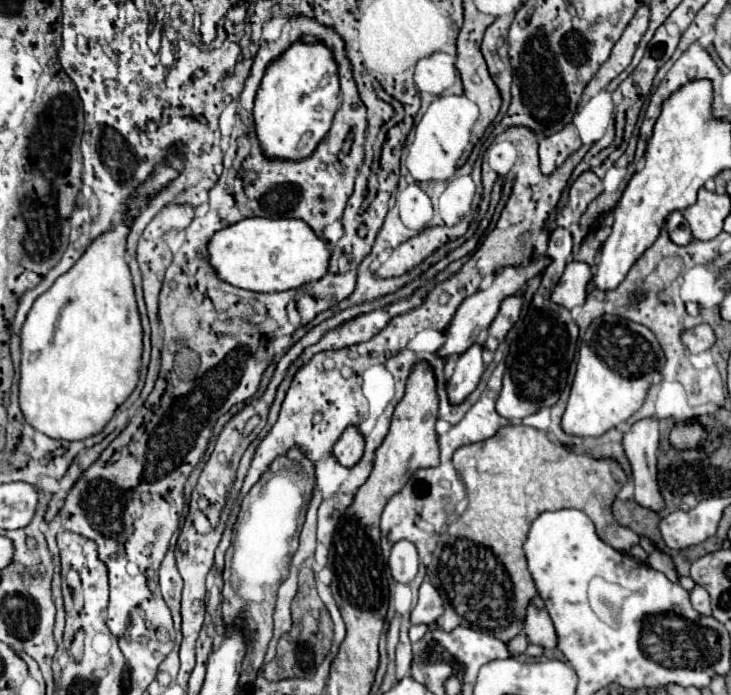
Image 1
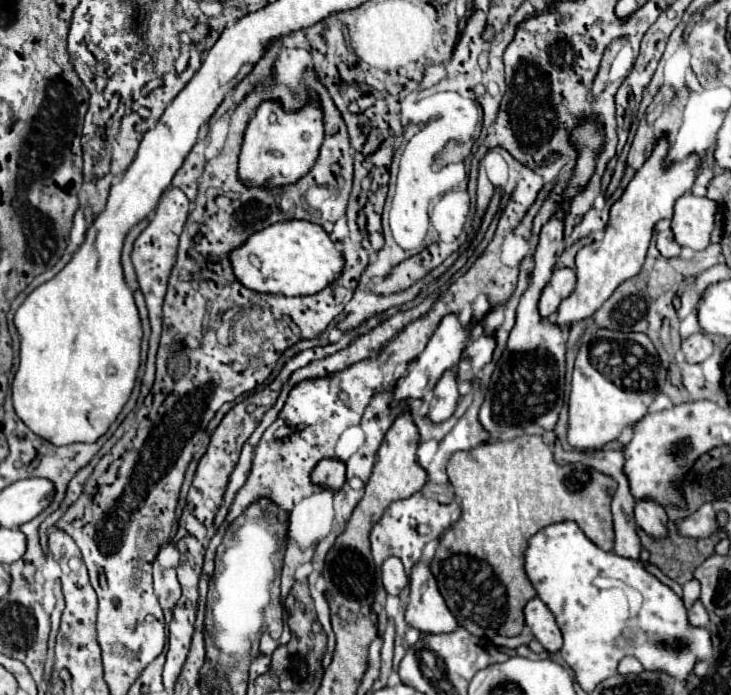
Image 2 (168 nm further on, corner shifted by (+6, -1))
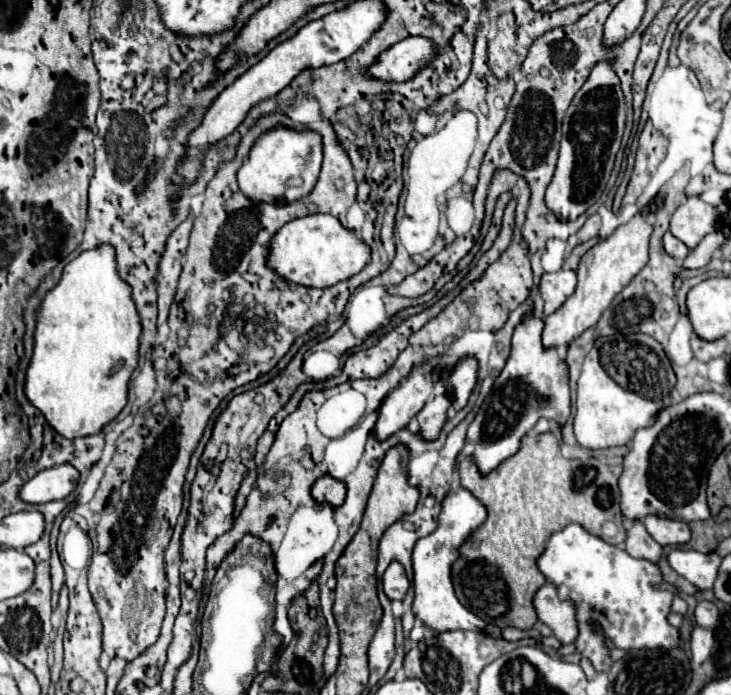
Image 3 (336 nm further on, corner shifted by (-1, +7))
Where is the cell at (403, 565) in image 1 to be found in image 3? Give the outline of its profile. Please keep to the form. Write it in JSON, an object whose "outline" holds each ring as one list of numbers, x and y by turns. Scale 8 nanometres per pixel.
{"outline":[[391,562,383,576,383,590,389,600,401,600,409,590,409,578,399,562]]}

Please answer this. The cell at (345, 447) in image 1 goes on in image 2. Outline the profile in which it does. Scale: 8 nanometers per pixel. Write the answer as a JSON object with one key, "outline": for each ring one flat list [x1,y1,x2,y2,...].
{"outline":[[328,458,328,460,322,460,310,480,312,484,318,484,318,486,328,486,328,490,340,490,340,486,344,484,344,476,346,476,346,466,334,458]]}

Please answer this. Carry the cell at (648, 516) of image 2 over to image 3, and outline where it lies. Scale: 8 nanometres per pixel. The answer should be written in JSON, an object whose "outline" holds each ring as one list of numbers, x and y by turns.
{"outline":[[645,516,643,524,647,528,647,532,653,536,655,542,659,542,661,546,667,544,685,544,691,538,691,530,685,522,681,520,673,520,673,518,663,518,663,516]]}

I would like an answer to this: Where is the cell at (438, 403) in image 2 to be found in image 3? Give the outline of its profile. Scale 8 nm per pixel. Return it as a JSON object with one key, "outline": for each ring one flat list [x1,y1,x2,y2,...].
{"outline":[[445,392,445,394,439,394,435,396,433,400,429,400,423,410,417,414,419,418,419,432,425,440,435,440,443,428,443,424,447,422,447,410,451,408,451,396]]}

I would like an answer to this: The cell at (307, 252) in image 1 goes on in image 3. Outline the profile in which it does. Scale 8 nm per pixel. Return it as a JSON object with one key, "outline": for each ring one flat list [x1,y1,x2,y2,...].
{"outline":[[311,214,287,222,271,236,267,256,267,266,281,278,311,288,327,288,347,280,361,272,367,262,369,248,365,242,351,230,343,228,341,222,331,214]]}

